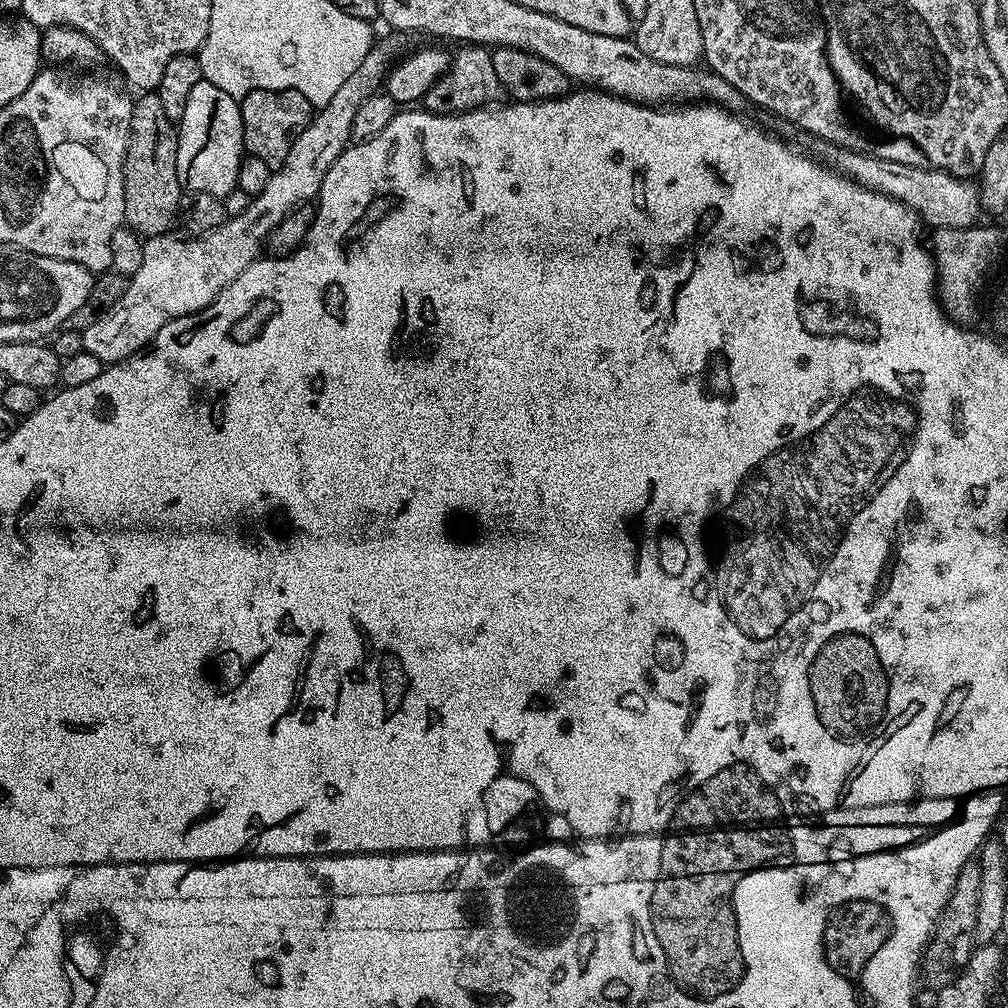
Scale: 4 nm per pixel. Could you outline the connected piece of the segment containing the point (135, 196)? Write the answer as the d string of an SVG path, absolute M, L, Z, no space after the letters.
M159 91L137 95L130 114L130 138L124 159L124 224L141 238L165 235L173 227L182 189L178 182L178 128L162 107Z

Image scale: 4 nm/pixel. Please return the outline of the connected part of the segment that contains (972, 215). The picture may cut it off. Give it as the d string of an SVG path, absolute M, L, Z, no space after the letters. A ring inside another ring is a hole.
M825 143L823 159L835 171L845 175L863 188L874 190L878 194L886 194L891 200L905 204L910 211L916 213L929 229L940 227L964 227L975 225L982 216L979 194L980 189L971 179L952 176L937 168L919 168L902 162L879 160L867 151L847 152L844 146Z

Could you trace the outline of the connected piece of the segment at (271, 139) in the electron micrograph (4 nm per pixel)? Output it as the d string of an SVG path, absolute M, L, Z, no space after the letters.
M250 90L240 100L242 110L242 134L244 135L244 151L254 158L262 158L266 166L273 170L286 162L286 154L290 154L290 146L298 134L310 123L314 115L312 103L298 90Z

